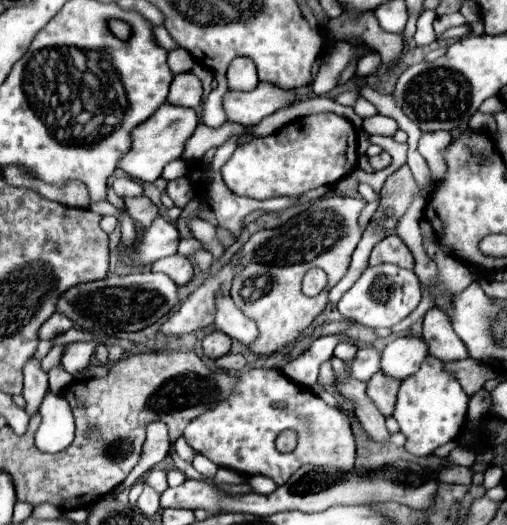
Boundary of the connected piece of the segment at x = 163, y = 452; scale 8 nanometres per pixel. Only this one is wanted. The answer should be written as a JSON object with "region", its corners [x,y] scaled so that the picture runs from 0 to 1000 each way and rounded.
{"region":[[[316,800],[296,804],[288,811],[288,842],[284,842],[284,861],[280,876],[264,888],[264,895],[252,903],[245,914],[245,926],[256,930],[280,903],[288,903],[300,888],[320,880],[331,869],[335,857],[335,830],[331,830],[331,811]]]}

